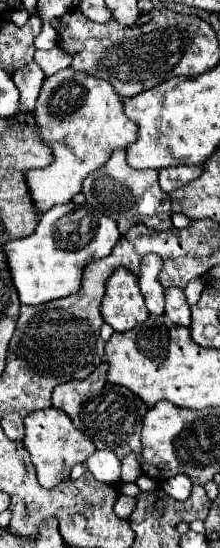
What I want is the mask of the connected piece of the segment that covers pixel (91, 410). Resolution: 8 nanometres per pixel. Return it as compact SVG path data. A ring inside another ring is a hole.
M103 362L85 380L55 386L55 390L53 390L53 406L57 410L63 410L71 418L71 422L99 450L109 448L109 450L113 450L117 454L119 460L123 460L131 452L135 452L137 458L141 458L141 450L143 450L141 448L141 426L143 426L143 418L149 412L149 408L131 390L127 390L123 386L109 384L105 380L105 374L107 374L107 364Z

